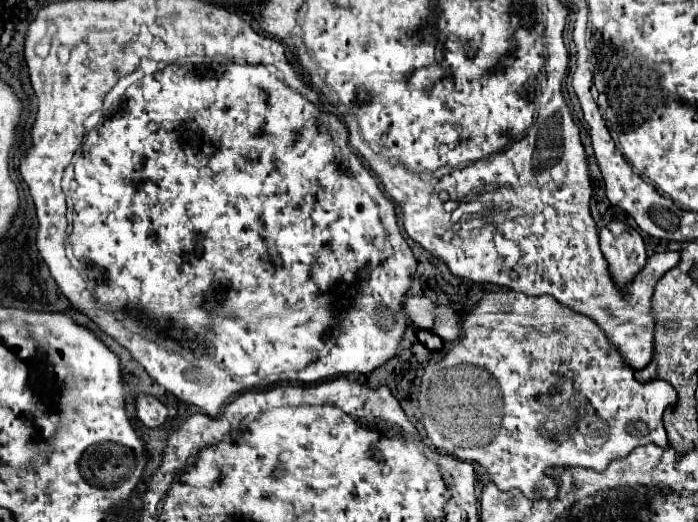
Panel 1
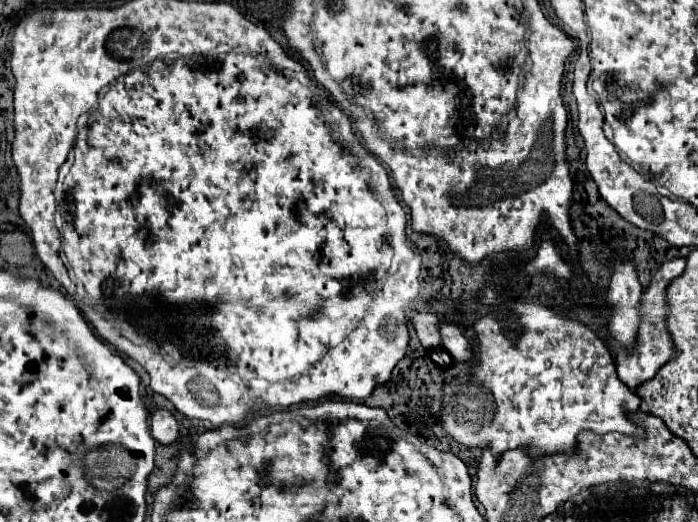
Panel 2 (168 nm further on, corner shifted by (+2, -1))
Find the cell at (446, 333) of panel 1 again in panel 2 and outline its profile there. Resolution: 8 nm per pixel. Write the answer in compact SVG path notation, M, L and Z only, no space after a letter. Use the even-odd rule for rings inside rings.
M442 324L442 342L444 350L456 360L456 362L470 362L472 360L472 348L464 334L454 324Z

